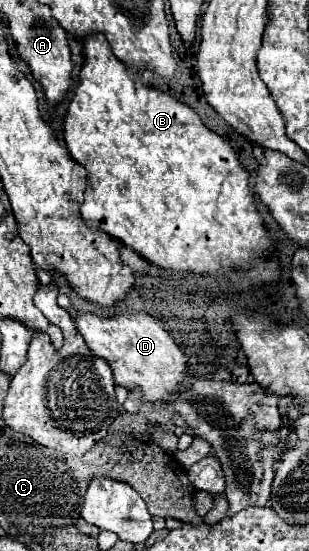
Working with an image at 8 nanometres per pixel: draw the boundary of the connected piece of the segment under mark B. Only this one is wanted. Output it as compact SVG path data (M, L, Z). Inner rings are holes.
M92 32L84 38L82 42L82 54L84 54L84 62L80 66L80 76L78 76L78 86L74 90L72 100L68 102L68 110L64 116L64 142L72 154L72 158L76 162L80 162L86 168L86 190L84 190L84 200L80 204L80 214L82 218L86 218L86 222L90 222L90 226L98 226L100 230L104 230L106 234L122 240L126 246L130 246L132 250L136 250L140 256L144 256L148 262L162 266L162 268L174 268L180 272L208 272L208 274L218 274L218 276L226 276L228 280L232 280L232 290L242 290L244 286L250 284L274 284L280 272L280 266L276 260L266 260L266 252L272 250L272 240L262 224L262 218L254 206L252 194L248 192L248 172L242 168L242 164L238 162L234 150L230 148L230 144L226 144L216 132L208 130L204 126L204 122L200 120L200 116L184 102L180 102L174 94L164 92L160 88L148 86L140 80L140 74L134 74L126 64L122 64L110 50L110 44L106 42L102 32Z

